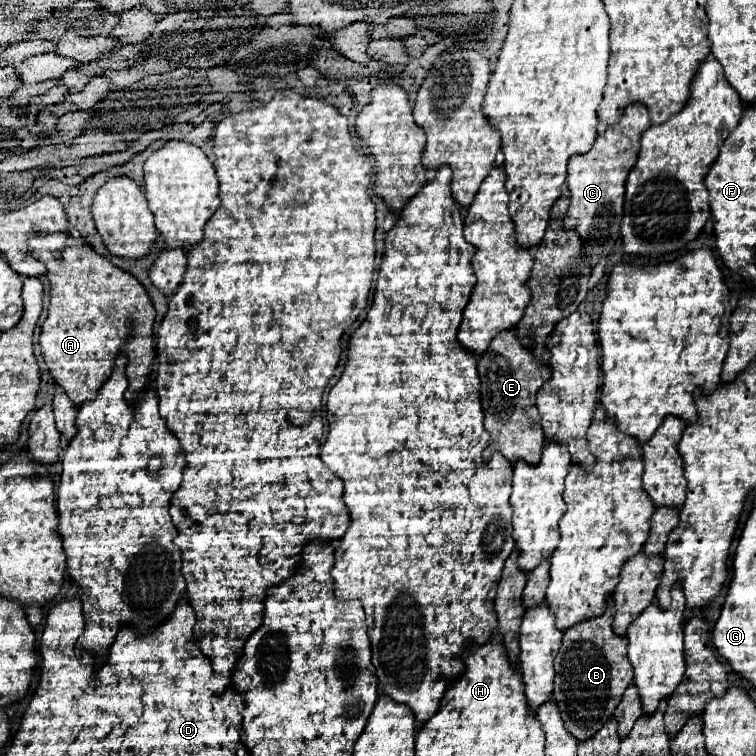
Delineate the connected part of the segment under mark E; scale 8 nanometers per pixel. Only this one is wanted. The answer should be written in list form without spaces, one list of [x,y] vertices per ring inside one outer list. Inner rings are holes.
[[[513,330],[501,332],[493,338],[489,350],[477,362],[481,378],[481,406],[485,412],[485,430],[489,434],[537,430],[539,412],[535,406],[537,390],[549,382],[549,366],[539,366],[533,352],[521,344]]]

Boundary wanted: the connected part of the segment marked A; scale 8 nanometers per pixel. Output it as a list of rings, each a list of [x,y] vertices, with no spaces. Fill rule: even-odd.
[[[31,236],[29,250],[33,258],[43,262],[49,270],[47,280],[51,304],[41,326],[39,346],[55,384],[59,384],[71,398],[75,408],[79,408],[83,402],[93,400],[103,382],[109,380],[117,354],[127,354],[129,364],[133,364],[133,370],[129,370],[127,402],[135,402],[135,398],[139,398],[139,394],[151,382],[155,360],[155,308],[147,296],[147,290],[129,272],[115,268],[91,246],[85,246],[85,240],[79,236]],[[131,336],[135,340],[127,342]]]

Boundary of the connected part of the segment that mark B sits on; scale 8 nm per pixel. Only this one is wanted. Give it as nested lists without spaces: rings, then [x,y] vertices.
[[[613,600],[601,618],[591,618],[569,628],[555,658],[553,700],[561,708],[565,730],[579,742],[593,738],[611,720],[623,692],[633,682],[633,666],[627,660],[627,638],[613,632]]]

